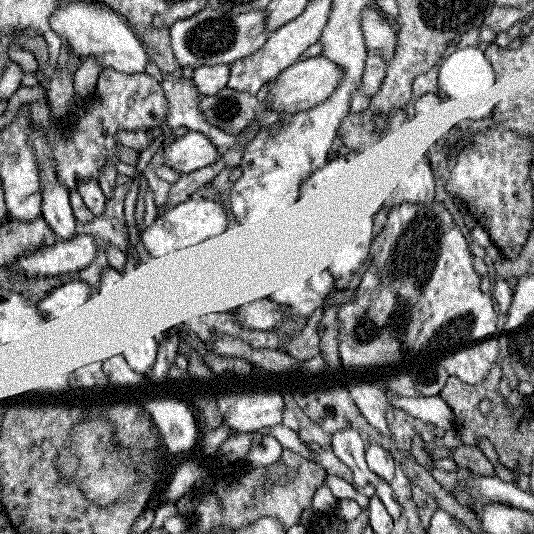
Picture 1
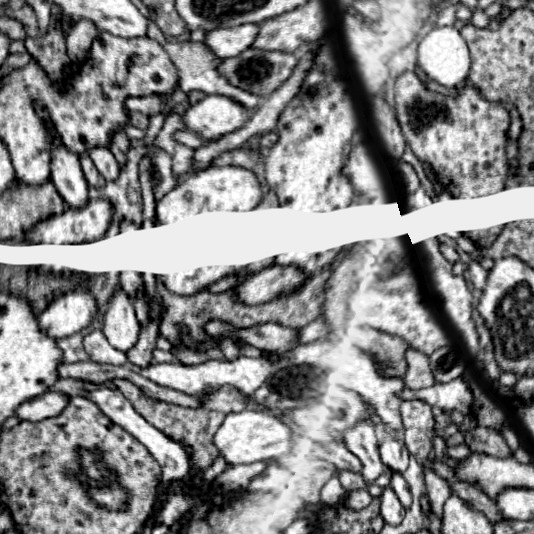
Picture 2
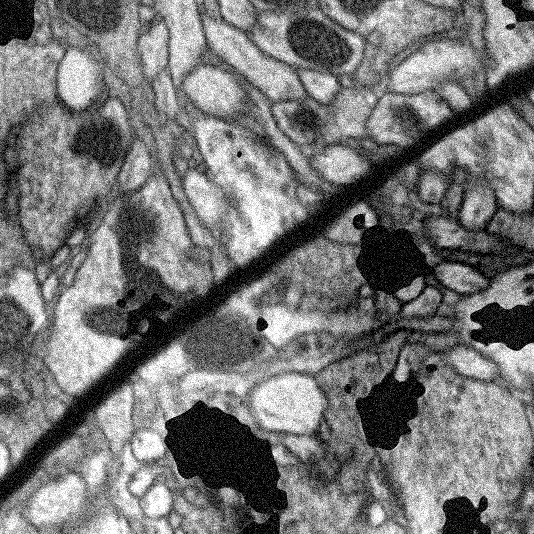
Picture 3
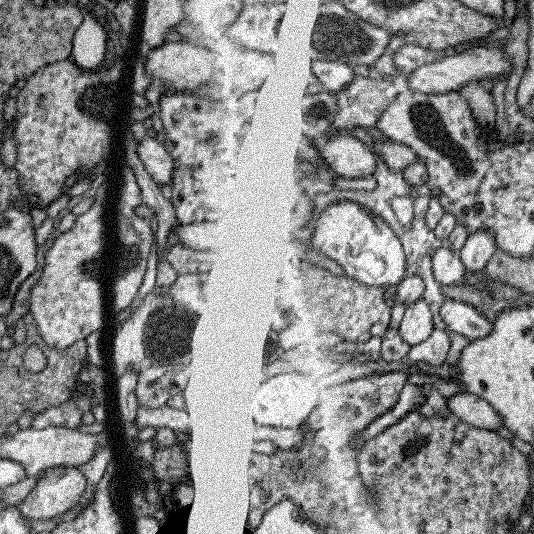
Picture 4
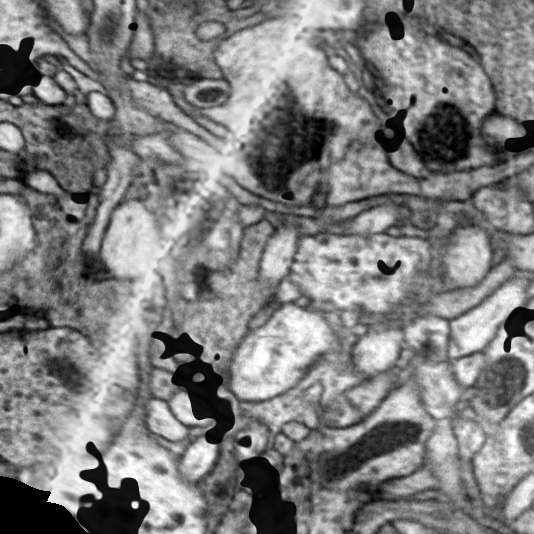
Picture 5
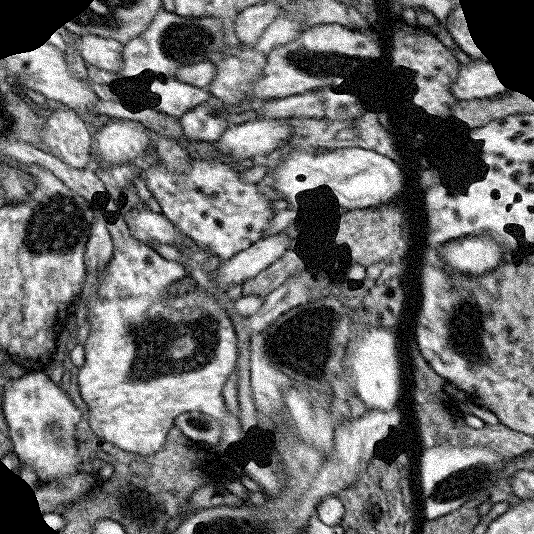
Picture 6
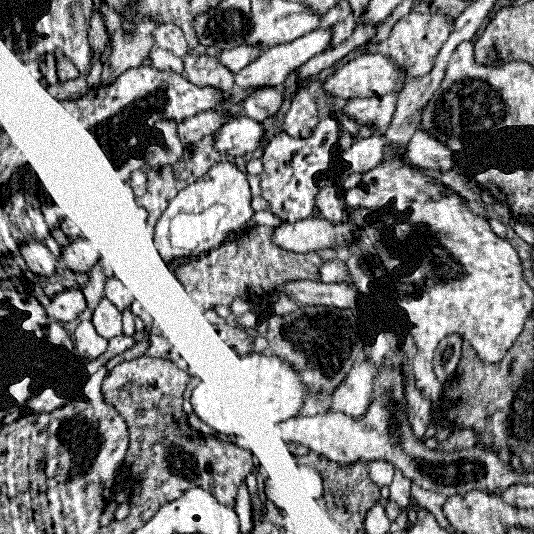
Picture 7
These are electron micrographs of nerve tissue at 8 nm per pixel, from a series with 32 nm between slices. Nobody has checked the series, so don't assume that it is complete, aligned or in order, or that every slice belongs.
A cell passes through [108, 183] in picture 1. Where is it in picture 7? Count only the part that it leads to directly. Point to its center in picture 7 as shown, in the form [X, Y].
[138, 181]

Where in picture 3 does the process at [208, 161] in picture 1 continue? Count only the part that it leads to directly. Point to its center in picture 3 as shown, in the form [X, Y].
[338, 164]

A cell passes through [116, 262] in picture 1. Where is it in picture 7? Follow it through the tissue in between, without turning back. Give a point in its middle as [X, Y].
[122, 296]

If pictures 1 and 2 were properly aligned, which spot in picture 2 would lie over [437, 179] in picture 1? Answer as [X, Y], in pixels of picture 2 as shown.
[407, 139]

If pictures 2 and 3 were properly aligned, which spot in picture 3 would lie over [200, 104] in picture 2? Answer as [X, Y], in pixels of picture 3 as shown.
[356, 153]

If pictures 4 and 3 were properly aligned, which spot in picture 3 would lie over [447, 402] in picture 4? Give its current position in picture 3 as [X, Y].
[439, 356]

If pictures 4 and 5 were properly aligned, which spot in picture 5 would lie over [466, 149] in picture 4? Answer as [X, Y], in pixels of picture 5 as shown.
[355, 469]

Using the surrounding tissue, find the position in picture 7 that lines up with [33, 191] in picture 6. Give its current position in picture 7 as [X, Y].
[478, 66]

